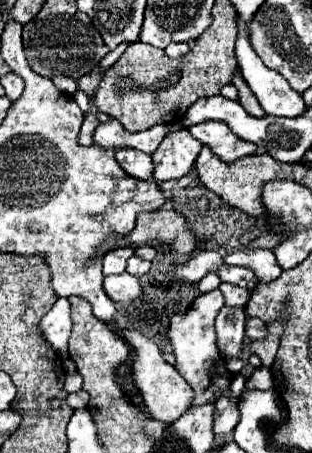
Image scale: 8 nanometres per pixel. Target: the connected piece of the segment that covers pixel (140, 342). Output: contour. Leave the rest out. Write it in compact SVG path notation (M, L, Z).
M122 331L122 339L132 347L134 351L134 361L132 361L132 381L138 387L138 391L142 393L144 405L148 409L148 413L164 423L174 423L192 403L194 391L190 389L190 385L182 379L182 375L174 369L174 365L166 363L162 359L162 353L158 349L158 345L144 337L138 331Z

